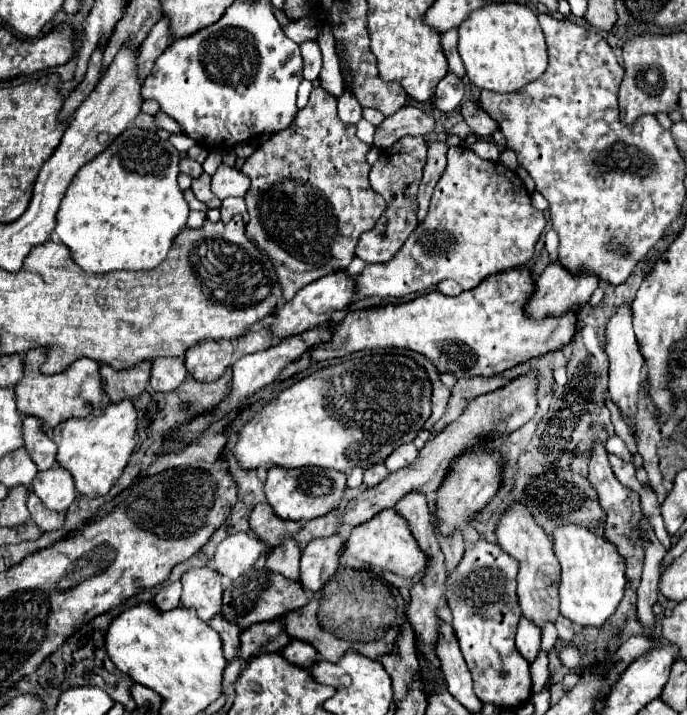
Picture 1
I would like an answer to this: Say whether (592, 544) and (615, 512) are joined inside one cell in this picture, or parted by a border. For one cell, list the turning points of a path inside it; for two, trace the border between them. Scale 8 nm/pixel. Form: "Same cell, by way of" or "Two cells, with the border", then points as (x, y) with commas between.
Two cells, with the border (604, 537), (610, 543), (613, 543), (617, 547), (617, 550), (620, 552), (620, 555), (624, 556), (625, 562), (627, 563), (626, 577), (628, 582)

